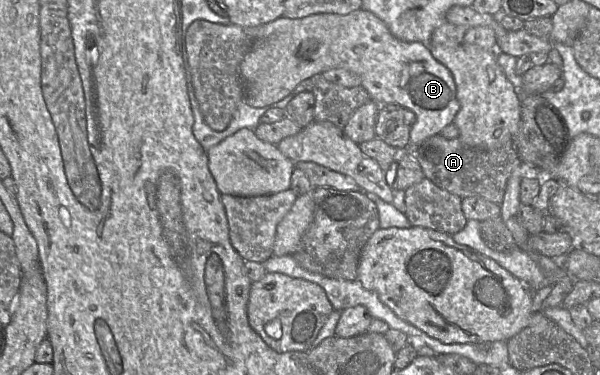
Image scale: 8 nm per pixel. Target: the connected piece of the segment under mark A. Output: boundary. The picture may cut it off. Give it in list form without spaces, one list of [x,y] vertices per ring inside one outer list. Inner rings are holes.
[[[436,134],[417,144],[409,143],[406,149],[418,161],[425,177],[438,187],[460,198],[479,196],[500,206],[507,181],[513,170],[521,164],[512,140],[503,143],[499,148],[482,150],[465,144],[458,137],[447,139]]]

